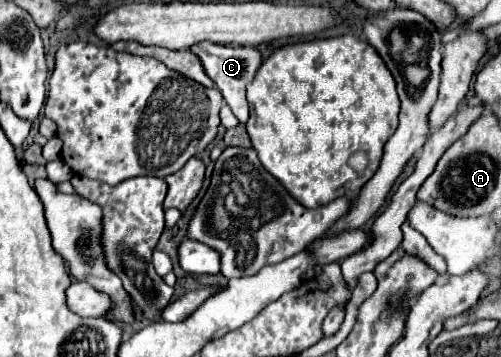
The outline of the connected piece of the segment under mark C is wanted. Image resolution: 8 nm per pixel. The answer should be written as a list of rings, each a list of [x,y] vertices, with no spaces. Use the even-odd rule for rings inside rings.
[[[200,41],[196,45],[192,45],[190,49],[204,65],[206,75],[214,81],[216,89],[222,93],[222,97],[226,99],[226,103],[230,105],[232,113],[238,117],[238,121],[244,125],[248,121],[248,101],[246,101],[246,85],[252,81],[252,77],[256,75],[260,63],[262,63],[262,55],[256,49],[248,49],[248,47],[230,47],[230,45],[218,45],[218,43],[210,43],[210,41]]]

